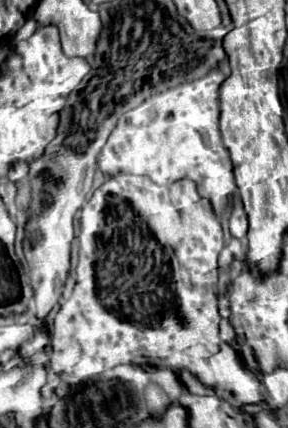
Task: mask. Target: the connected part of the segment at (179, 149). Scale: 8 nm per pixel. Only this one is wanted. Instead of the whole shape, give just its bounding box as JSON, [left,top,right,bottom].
[99,69,237,215]

